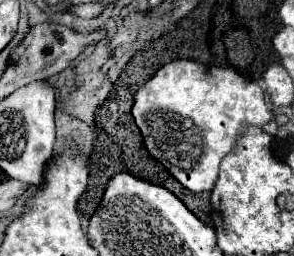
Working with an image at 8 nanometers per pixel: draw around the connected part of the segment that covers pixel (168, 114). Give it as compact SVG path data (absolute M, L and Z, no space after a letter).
M177 59L163 65L157 71L157 77L147 81L135 95L133 119L141 129L147 151L157 159L183 187L189 191L201 193L211 191L217 181L217 171L221 159L233 149L235 137L243 125L265 125L275 115L265 103L261 87L253 81L243 79L239 72L229 66L203 65L199 61Z

